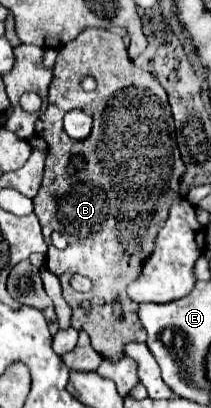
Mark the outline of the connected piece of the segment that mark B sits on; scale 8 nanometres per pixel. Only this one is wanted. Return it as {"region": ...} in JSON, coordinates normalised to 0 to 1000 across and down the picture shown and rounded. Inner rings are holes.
{"region":[[[436,69],[436,74],[389,78],[360,98],[322,103],[303,118],[284,118],[265,162],[256,162],[256,196],[227,221],[227,245],[237,245],[227,270],[171,299],[171,328],[218,338],[218,348],[227,348],[227,382],[218,382],[209,441],[199,441],[199,456],[218,456],[227,471],[218,471],[218,480],[171,475],[152,485],[161,525],[190,534],[209,588],[227,598],[218,657],[246,672],[265,672],[294,691],[303,735],[341,755],[341,804],[398,809],[427,824],[445,858],[493,882],[578,882],[597,873],[588,868],[597,843],[692,838],[692,814],[654,779],[654,745],[607,730],[597,701],[626,686],[664,681],[664,657],[730,608],[730,588],[796,534],[796,515],[806,515],[815,495],[853,480],[853,436],[872,426],[872,397],[853,387],[853,368],[834,353],[825,289],[806,275],[796,235],[787,235],[787,221],[758,211],[758,201],[720,181],[701,181],[626,157],[626,147],[607,142],[597,113],[559,83],[540,83],[521,74],[445,74]],[[408,181],[436,181],[464,201],[445,225],[398,225],[379,216],[379,196]],[[341,265],[417,270],[427,284],[445,289],[436,324],[398,343],[332,338],[294,314],[294,289]],[[360,377],[398,382],[408,417],[332,426],[322,397]],[[256,564],[284,569],[294,578],[313,578],[313,588],[322,588],[313,613],[275,613],[246,603],[237,574]],[[341,672],[417,676],[445,696],[436,716],[389,721],[389,716],[341,711],[341,701],[332,701]],[[540,730],[559,730],[578,740],[578,755],[588,755],[578,784],[550,784],[531,770]],[[389,735],[427,735],[436,755],[417,765],[379,755]]]}

